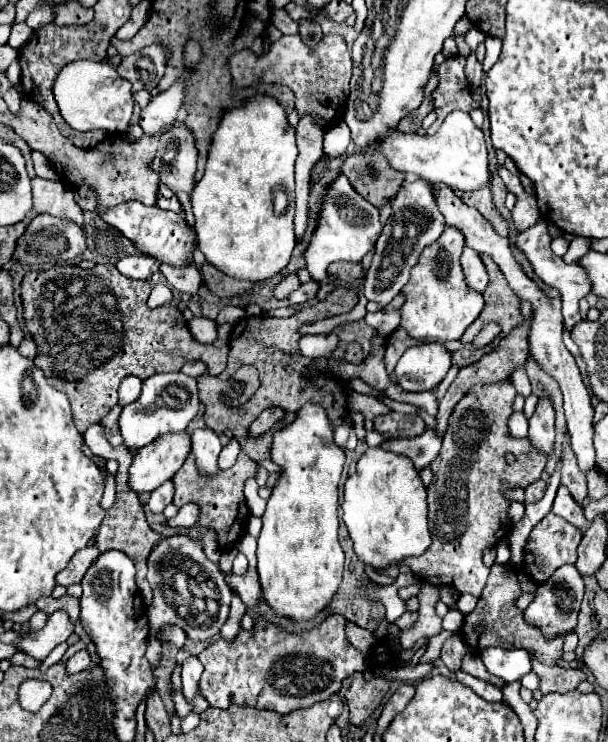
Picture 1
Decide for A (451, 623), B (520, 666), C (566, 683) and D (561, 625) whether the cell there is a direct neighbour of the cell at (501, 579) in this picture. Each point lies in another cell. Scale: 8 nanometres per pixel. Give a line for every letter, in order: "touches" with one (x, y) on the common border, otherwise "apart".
A: touches (463, 623)
B: touches (510, 648)
C: touches (544, 663)
D: touches (539, 628)

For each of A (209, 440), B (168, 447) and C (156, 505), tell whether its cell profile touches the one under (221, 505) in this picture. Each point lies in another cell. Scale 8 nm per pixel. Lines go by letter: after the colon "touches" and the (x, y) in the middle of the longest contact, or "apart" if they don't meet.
A: touches (199, 472)
B: touches (181, 466)
C: touches (174, 489)

